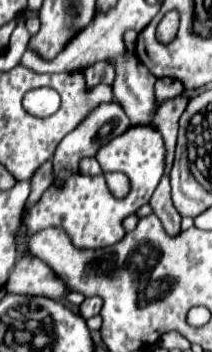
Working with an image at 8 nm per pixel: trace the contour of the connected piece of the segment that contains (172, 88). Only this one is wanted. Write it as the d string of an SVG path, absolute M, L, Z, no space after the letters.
M158 79L156 81L156 101L158 101L158 105L164 97L176 97L182 91L184 91L184 87L176 79Z

